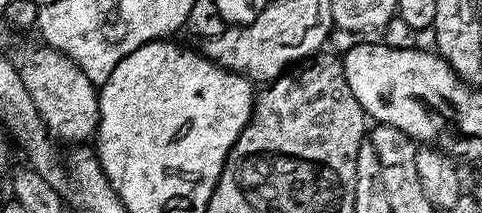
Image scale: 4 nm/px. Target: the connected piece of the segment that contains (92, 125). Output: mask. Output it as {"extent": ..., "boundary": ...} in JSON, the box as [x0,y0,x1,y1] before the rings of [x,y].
{"extent":[17,44,99,144],"boundary":[[[37,44],[28,54],[17,58],[17,65],[21,80],[29,96],[33,96],[33,104],[37,104],[43,123],[60,143],[87,144],[96,137],[99,128],[99,91],[69,56],[53,47]]]}

